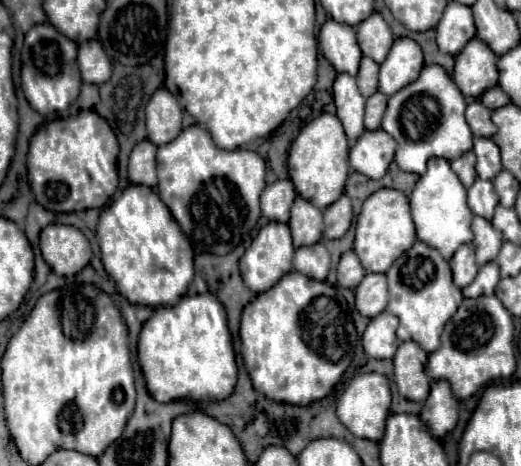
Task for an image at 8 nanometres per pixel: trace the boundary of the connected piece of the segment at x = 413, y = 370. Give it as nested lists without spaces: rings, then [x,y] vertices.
[[[406,341],[394,355],[394,381],[398,393],[410,401],[424,401],[430,393],[430,379],[424,371],[428,355],[414,341]]]

